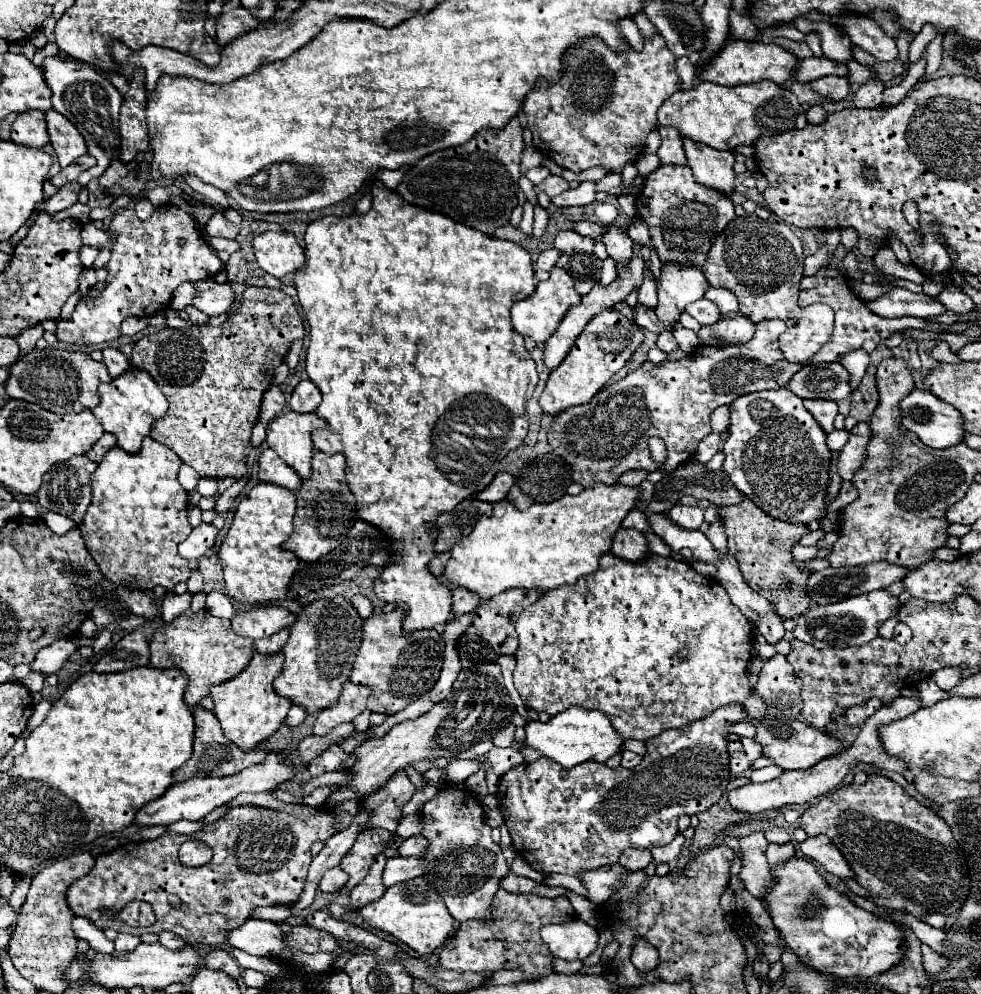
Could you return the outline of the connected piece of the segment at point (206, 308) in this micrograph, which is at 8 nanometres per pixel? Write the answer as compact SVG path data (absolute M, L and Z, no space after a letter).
M213 279L199 281L199 293L193 299L193 305L205 315L229 313L231 307L235 305L235 287L229 281L227 283L215 283Z

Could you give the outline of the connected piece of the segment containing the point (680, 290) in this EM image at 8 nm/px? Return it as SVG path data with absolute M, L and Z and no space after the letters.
M671 263L663 265L661 281L657 283L659 303L655 307L659 321L673 329L679 323L681 313L687 303L699 299L709 289L709 283L701 269L697 267L673 267Z

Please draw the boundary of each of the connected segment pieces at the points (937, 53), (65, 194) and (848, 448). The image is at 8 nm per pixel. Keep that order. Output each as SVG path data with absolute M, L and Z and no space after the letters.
M937 35L927 47L927 71L925 71L927 75L935 73L941 65L941 43L943 43L943 35Z
M77 181L63 185L55 195L43 199L43 211L47 211L47 213L53 215L53 213L57 213L57 211L63 211L63 209L71 207L71 205L77 201L79 189L81 189L81 185L79 185Z
M857 423L851 433L849 433L849 441L845 443L845 447L837 453L835 465L837 465L837 473L843 481L851 481L853 473L861 467L861 461L865 459L865 445L867 439L871 435L871 429L867 423Z

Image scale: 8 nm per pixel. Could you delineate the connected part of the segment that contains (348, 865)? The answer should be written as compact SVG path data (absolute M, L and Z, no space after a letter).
M367 829L357 835L353 847L347 851L347 855L339 863L339 867L349 875L349 881L339 891L341 895L349 895L351 889L365 879L373 863L373 857L379 855L387 847L387 841L391 837L393 835L383 829Z

